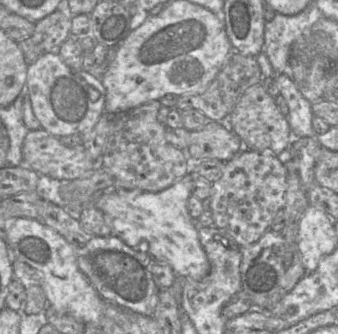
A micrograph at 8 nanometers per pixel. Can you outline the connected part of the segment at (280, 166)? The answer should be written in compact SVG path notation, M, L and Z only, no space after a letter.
M244 148L232 159L225 162L221 177L212 183L210 210L214 225L216 228L225 230L239 247L257 242L270 228L277 212L285 206L288 184L287 169L282 156Z

